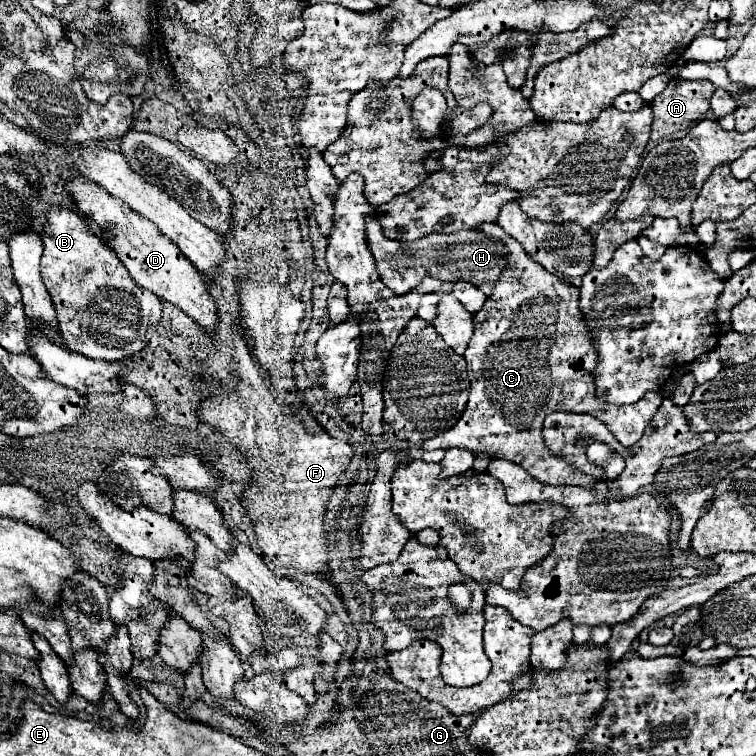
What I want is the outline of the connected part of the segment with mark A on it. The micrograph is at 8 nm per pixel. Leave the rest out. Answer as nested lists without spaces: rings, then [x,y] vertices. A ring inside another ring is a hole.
[[[671,79],[666,89],[652,101],[652,141],[668,139],[678,131],[688,129],[710,109],[710,99],[715,90],[710,81],[691,81],[690,88],[684,88],[686,83],[682,83],[681,88],[681,82],[675,83],[674,80]]]

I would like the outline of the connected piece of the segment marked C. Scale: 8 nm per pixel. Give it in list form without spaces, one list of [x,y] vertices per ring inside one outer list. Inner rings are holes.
[[[484,223],[478,227],[478,231],[486,235],[494,235],[494,239],[502,239],[502,243],[510,245],[510,267],[502,273],[502,279],[494,287],[494,295],[484,303],[482,311],[474,315],[474,337],[468,343],[468,349],[464,353],[464,359],[468,363],[466,371],[470,375],[470,399],[468,407],[462,415],[462,419],[452,427],[450,431],[428,439],[422,449],[466,449],[472,455],[488,453],[490,459],[508,459],[520,467],[524,467],[534,479],[542,481],[544,485],[578,485],[584,489],[592,489],[596,485],[596,477],[582,475],[580,469],[566,463],[562,457],[554,455],[546,445],[542,437],[544,417],[554,411],[570,411],[570,413],[598,413],[598,411],[614,411],[616,425],[610,425],[616,429],[616,439],[620,439],[620,445],[630,447],[634,445],[644,429],[646,423],[652,421],[654,413],[658,411],[663,396],[660,391],[647,392],[638,403],[634,405],[610,405],[606,401],[600,401],[596,395],[594,385],[594,371],[598,365],[598,351],[594,349],[594,337],[584,323],[584,315],[580,309],[580,289],[574,285],[558,279],[556,275],[548,273],[540,263],[530,259],[526,251],[502,231],[500,225]]]

